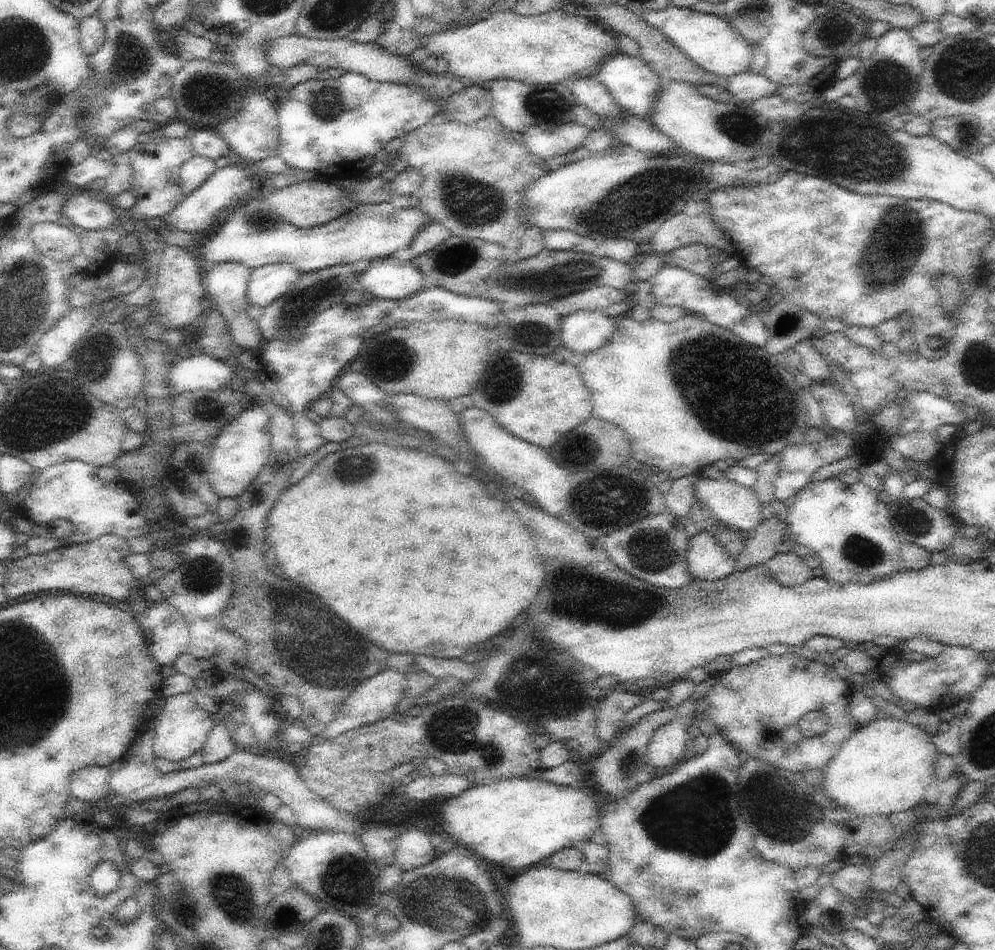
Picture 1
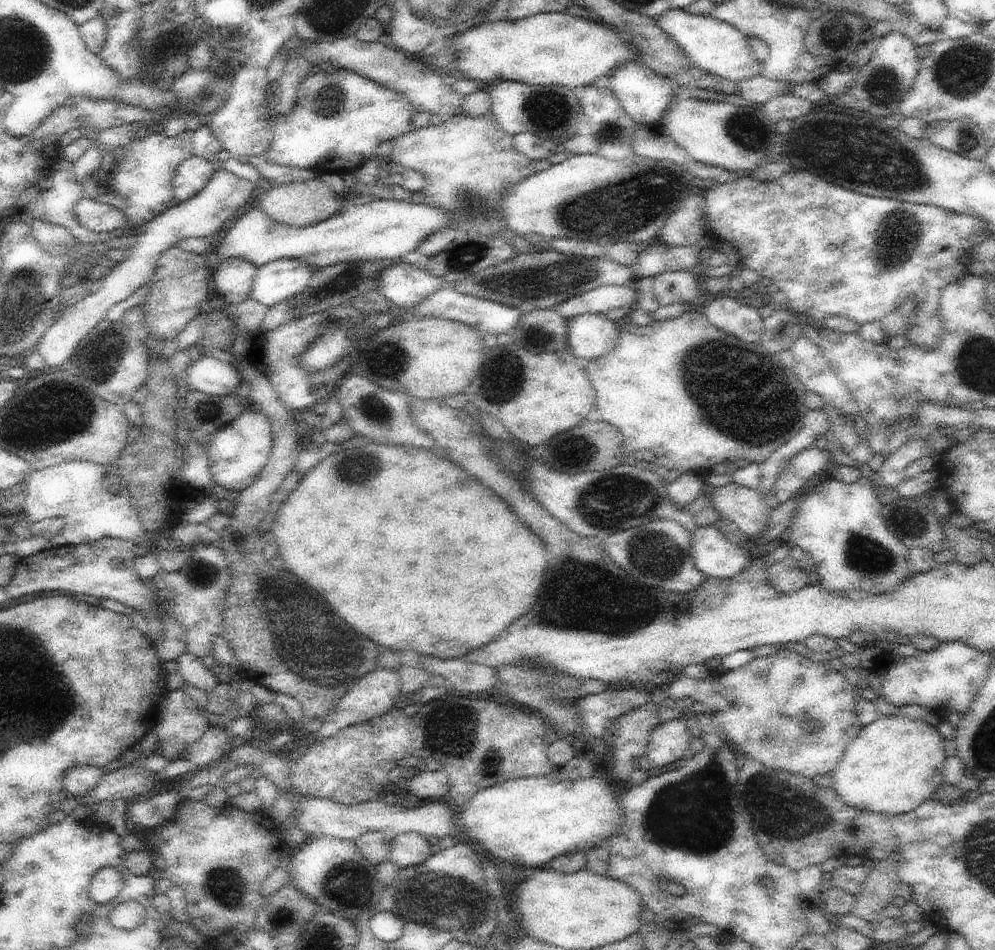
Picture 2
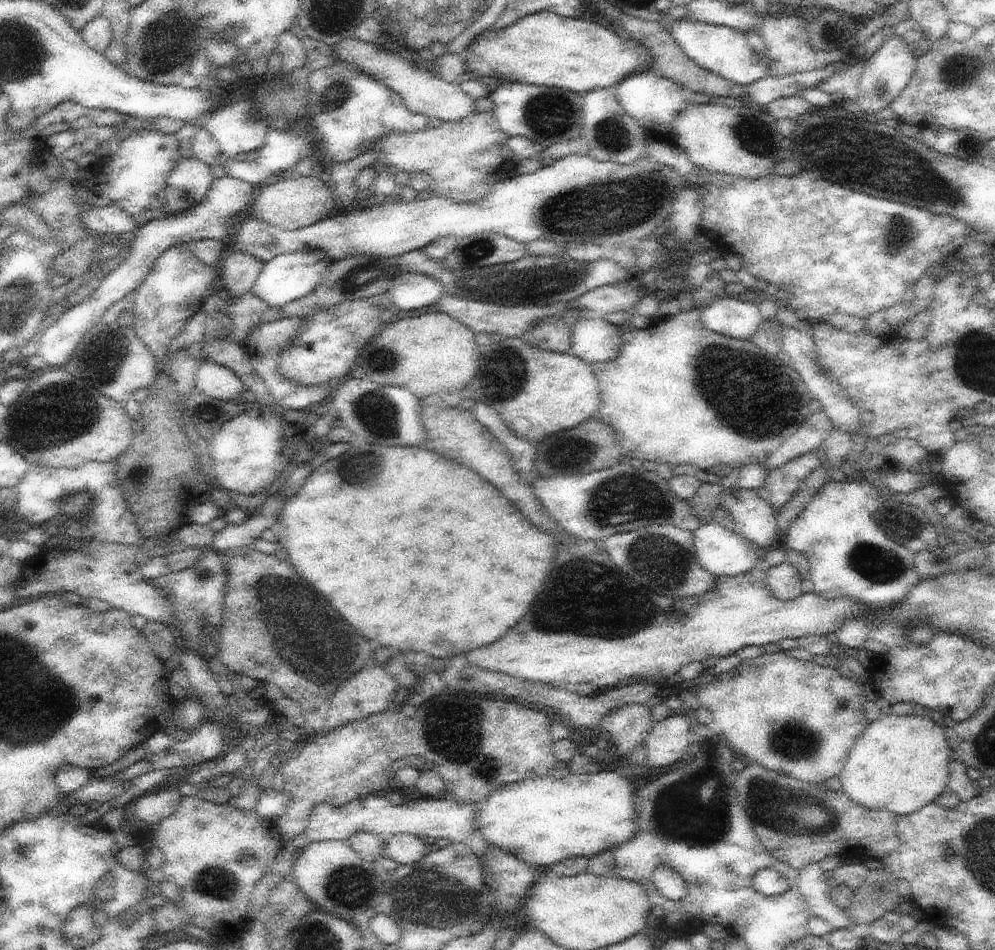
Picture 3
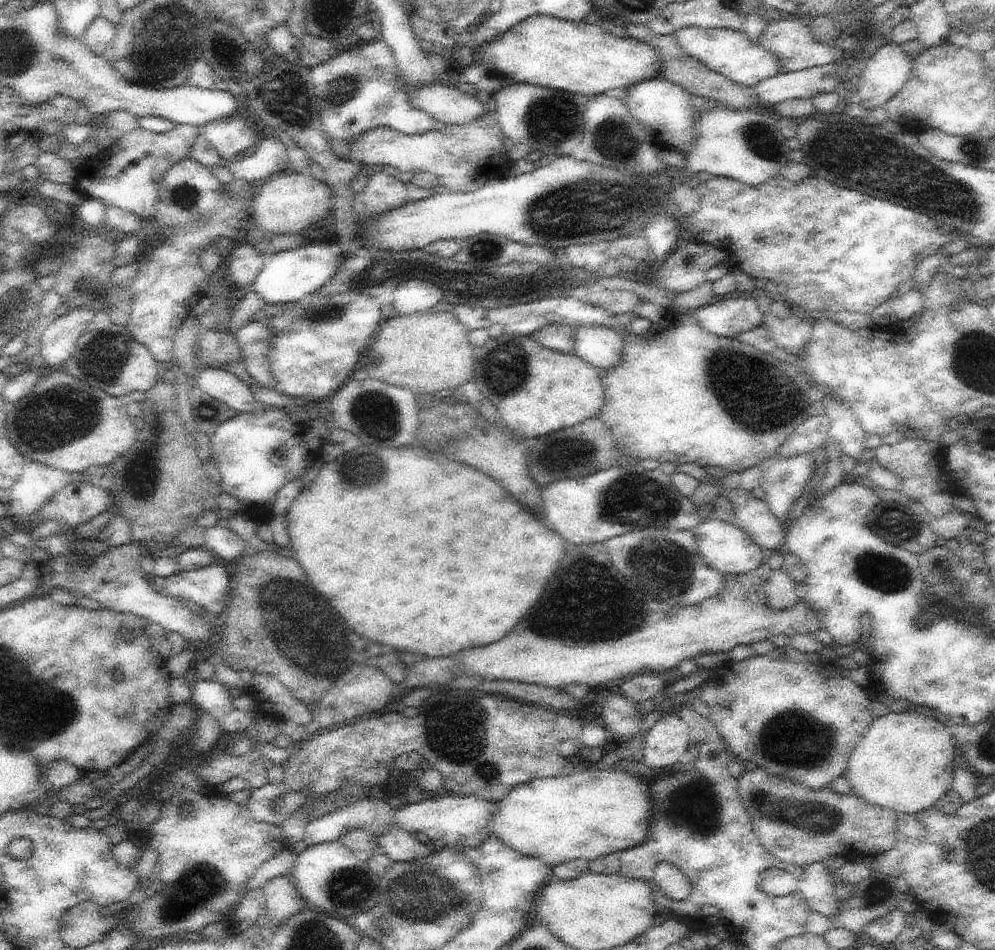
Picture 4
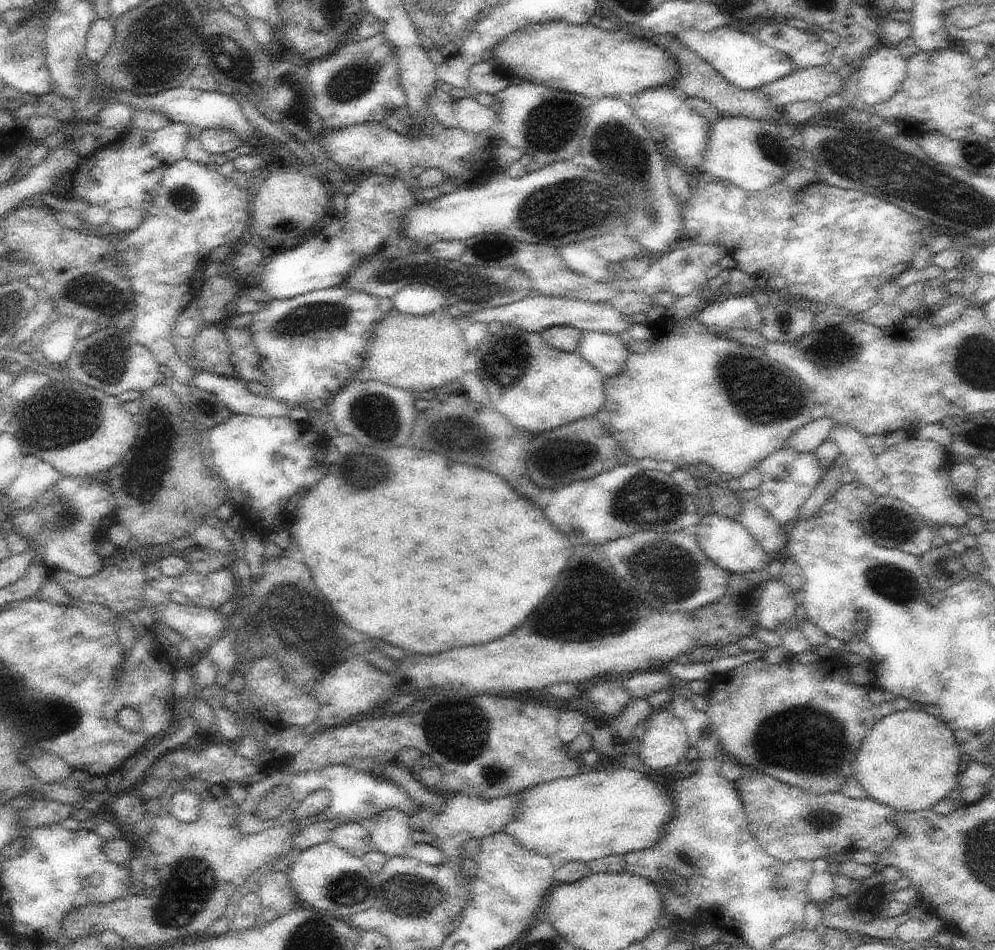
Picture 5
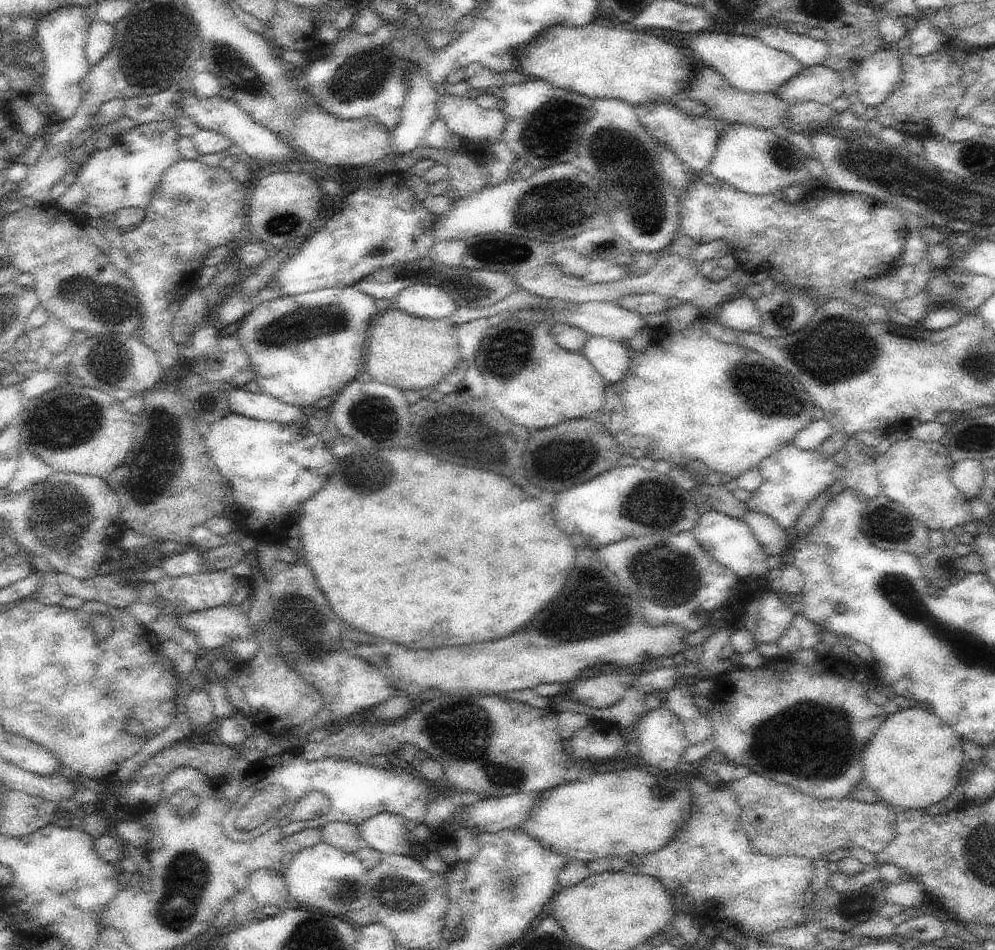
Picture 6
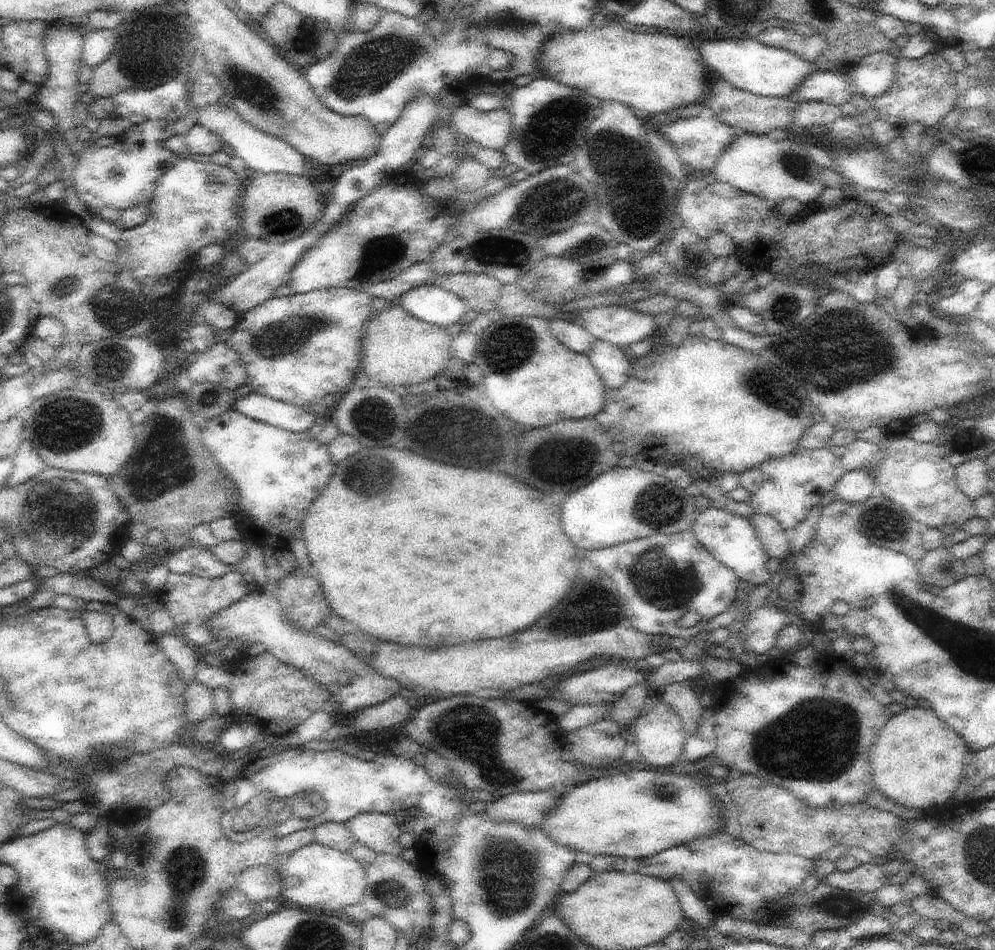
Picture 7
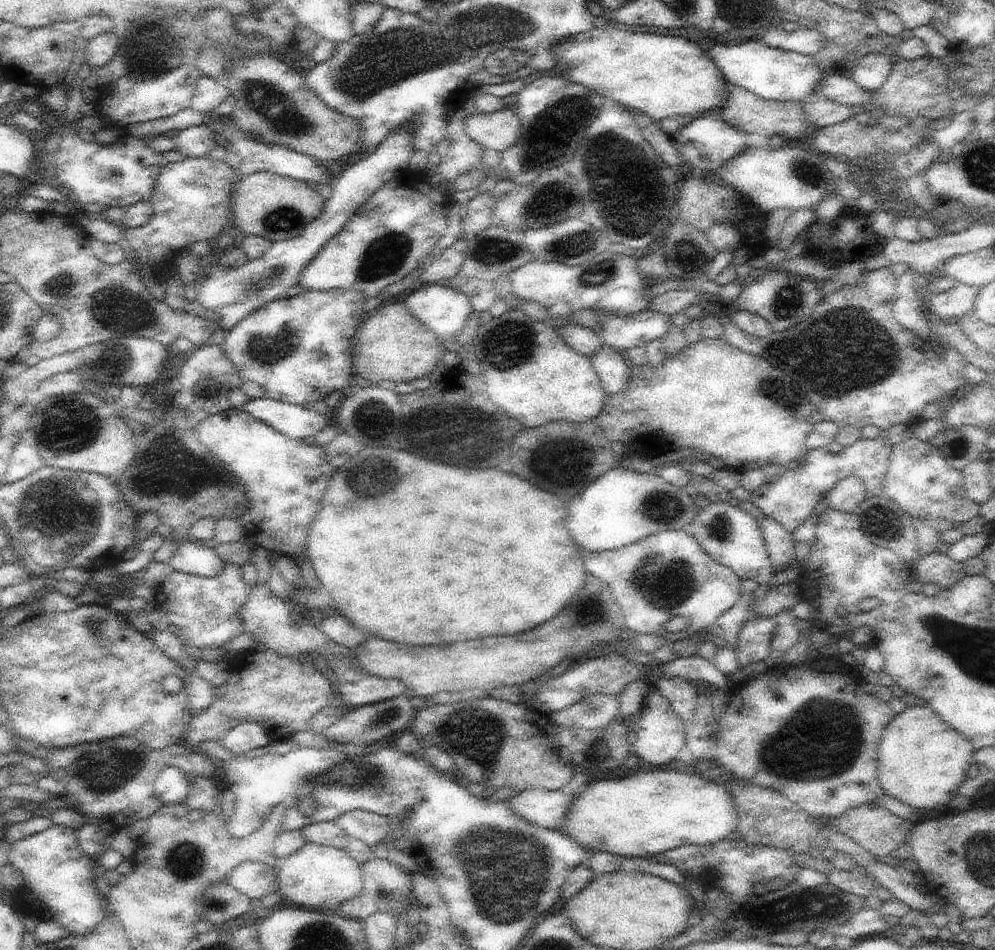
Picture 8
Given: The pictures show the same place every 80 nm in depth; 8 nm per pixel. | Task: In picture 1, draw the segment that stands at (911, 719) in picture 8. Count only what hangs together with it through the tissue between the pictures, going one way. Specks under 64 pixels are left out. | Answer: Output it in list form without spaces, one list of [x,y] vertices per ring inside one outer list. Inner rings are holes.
[[[884,715],[882,719],[874,719],[864,726],[859,726],[858,730],[842,743],[823,770],[821,786],[836,805],[859,817],[891,817],[894,813],[912,810],[925,799],[926,790],[938,784],[934,768],[938,753],[940,752],[933,745],[932,736],[923,728]]]

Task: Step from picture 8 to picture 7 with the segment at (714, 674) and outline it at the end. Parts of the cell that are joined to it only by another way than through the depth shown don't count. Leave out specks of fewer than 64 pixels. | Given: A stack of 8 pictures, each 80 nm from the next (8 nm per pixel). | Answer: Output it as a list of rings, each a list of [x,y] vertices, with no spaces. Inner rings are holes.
[[[682,659],[679,661],[666,661],[663,666],[654,669],[647,679],[646,685],[651,688],[666,688],[672,683],[685,683],[690,678],[696,678],[705,674],[699,661]]]

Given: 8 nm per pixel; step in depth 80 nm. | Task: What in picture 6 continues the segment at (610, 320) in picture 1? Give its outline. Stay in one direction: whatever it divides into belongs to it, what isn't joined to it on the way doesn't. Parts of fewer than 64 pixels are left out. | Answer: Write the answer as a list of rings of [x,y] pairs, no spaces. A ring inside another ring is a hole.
[[[589,335],[581,353],[607,383],[616,384],[631,366],[629,347],[613,338]]]

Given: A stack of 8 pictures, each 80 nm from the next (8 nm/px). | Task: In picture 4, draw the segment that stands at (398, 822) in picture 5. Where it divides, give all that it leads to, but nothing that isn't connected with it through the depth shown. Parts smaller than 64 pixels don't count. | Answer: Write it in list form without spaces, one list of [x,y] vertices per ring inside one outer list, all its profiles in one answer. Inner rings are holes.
[[[392,826],[388,832],[377,837],[380,851],[392,861],[416,861],[436,854],[436,850],[431,850],[427,844],[418,842],[414,835],[398,826]]]

